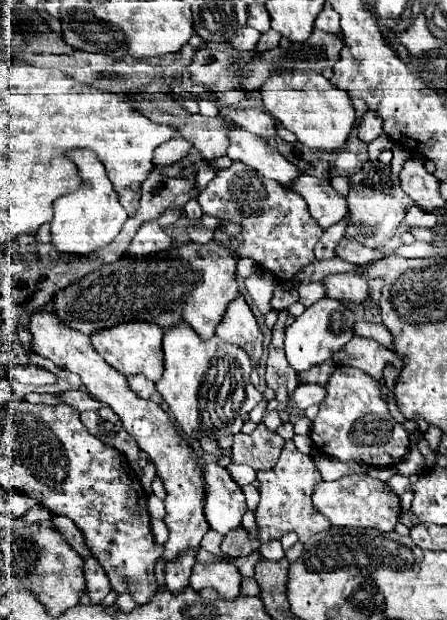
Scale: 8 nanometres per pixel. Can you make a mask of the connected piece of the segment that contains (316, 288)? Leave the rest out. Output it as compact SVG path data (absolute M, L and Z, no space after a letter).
M307 283L307 285L299 287L299 301L303 305L313 305L323 297L325 297L325 285L323 283Z

